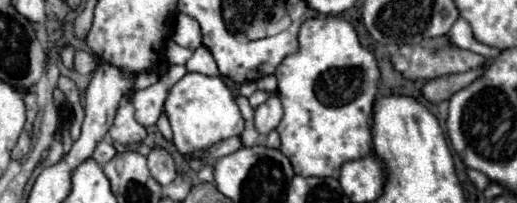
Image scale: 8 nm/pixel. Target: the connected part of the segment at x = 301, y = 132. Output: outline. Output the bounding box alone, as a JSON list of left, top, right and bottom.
[275,16,381,178]

